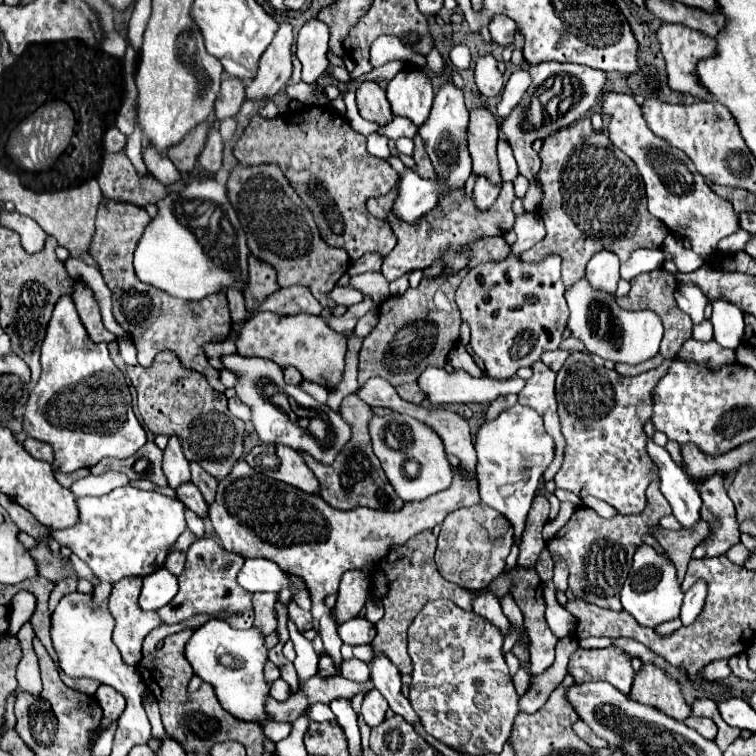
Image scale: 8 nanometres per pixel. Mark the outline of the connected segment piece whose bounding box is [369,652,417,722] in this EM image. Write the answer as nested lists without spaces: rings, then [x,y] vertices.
[[[373,652],[369,668],[371,668],[371,682],[387,698],[389,708],[395,714],[403,716],[407,722],[417,722],[417,714],[413,712],[409,700],[401,694],[401,674],[391,664],[391,660],[387,660],[387,656],[381,656],[379,652]]]

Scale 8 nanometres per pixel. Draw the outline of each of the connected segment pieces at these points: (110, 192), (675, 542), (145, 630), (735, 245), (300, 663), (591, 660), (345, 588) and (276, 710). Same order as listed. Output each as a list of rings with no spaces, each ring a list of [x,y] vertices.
[[[125,152],[105,154],[97,180],[105,196],[127,200],[137,206],[157,204],[167,194],[167,188],[153,176],[147,174],[139,178]]]
[[[699,520],[695,524],[695,528],[683,528],[683,530],[665,530],[665,528],[659,528],[655,538],[659,540],[659,544],[665,548],[667,556],[671,558],[671,562],[675,564],[677,568],[677,582],[683,582],[683,576],[685,576],[685,570],[687,570],[687,564],[691,560],[691,552],[693,548],[705,540],[707,536],[711,534],[711,524],[707,524],[707,520]]]
[[[125,578],[113,584],[109,596],[109,612],[115,618],[113,642],[129,666],[137,666],[143,658],[143,638],[161,624],[157,612],[143,612],[137,606],[141,578]]]
[[[739,230],[737,234],[731,234],[731,236],[723,238],[723,240],[719,242],[719,250],[721,250],[721,252],[725,252],[725,254],[739,252],[739,250],[743,250],[743,248],[745,248],[745,244],[747,244],[749,240],[751,240],[751,234],[749,234],[749,232]]]
[[[289,622],[289,634],[291,634],[291,640],[295,644],[295,652],[297,652],[297,658],[295,658],[293,664],[295,664],[297,678],[299,678],[299,688],[301,688],[305,684],[305,680],[309,680],[311,676],[317,674],[317,662],[319,662],[319,658],[317,658],[317,654],[313,650],[311,642],[297,632],[297,628],[295,628],[293,622]]]
[[[615,646],[603,650],[577,650],[569,660],[569,674],[575,682],[605,680],[621,690],[625,696],[631,690],[635,672],[631,668],[631,658]]]
[[[347,570],[343,574],[335,604],[339,624],[359,616],[359,612],[363,610],[369,598],[369,586],[371,586],[371,578],[361,570]]]
[[[293,694],[289,700],[285,702],[277,702],[273,698],[267,698],[265,708],[269,710],[269,716],[275,718],[275,722],[287,722],[287,720],[297,720],[301,710],[305,704],[305,696],[303,694]]]

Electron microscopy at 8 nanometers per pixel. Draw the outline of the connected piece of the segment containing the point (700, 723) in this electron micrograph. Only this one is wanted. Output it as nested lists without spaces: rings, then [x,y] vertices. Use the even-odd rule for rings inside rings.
[[[689,716],[685,720],[685,724],[689,728],[695,728],[703,738],[709,738],[709,740],[715,740],[717,736],[717,726],[709,720],[709,718],[697,718],[697,716]]]

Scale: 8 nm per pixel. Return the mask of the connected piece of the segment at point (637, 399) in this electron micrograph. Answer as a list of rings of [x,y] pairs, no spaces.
[[[687,340],[681,350],[675,354],[675,358],[665,360],[661,366],[653,368],[651,372],[643,372],[639,376],[627,378],[609,370],[605,366],[595,366],[595,362],[589,358],[585,352],[571,352],[569,358],[565,360],[563,368],[557,372],[557,384],[555,384],[555,398],[559,406],[559,420],[561,420],[561,432],[565,436],[565,460],[561,470],[555,476],[557,488],[569,490],[577,496],[595,496],[599,500],[605,500],[611,504],[619,514],[631,516],[643,512],[647,500],[645,500],[645,490],[647,484],[653,478],[659,478],[659,472],[655,468],[655,462],[651,456],[647,456],[647,440],[649,436],[645,434],[643,426],[651,418],[653,412],[653,390],[655,384],[667,374],[667,368],[673,362],[695,362],[695,364],[705,364],[711,370],[719,370],[731,362],[737,362],[735,352],[719,346],[715,340],[711,342],[699,342],[699,340]]]

